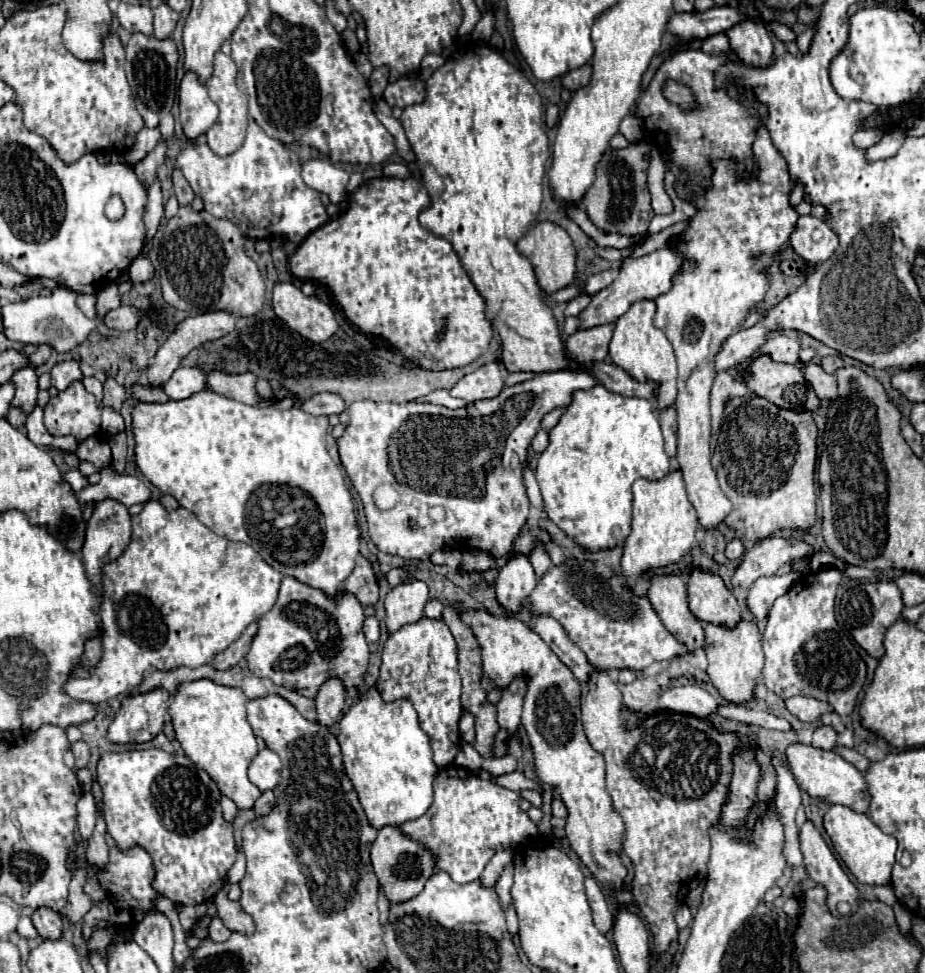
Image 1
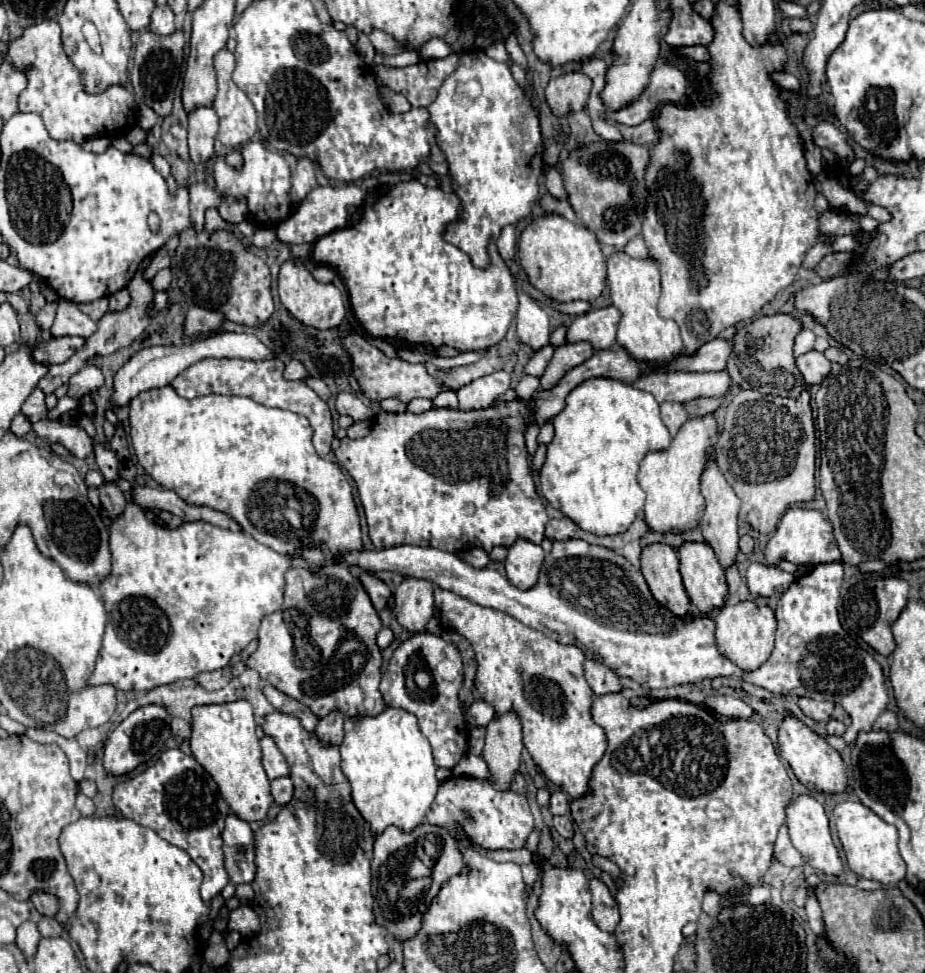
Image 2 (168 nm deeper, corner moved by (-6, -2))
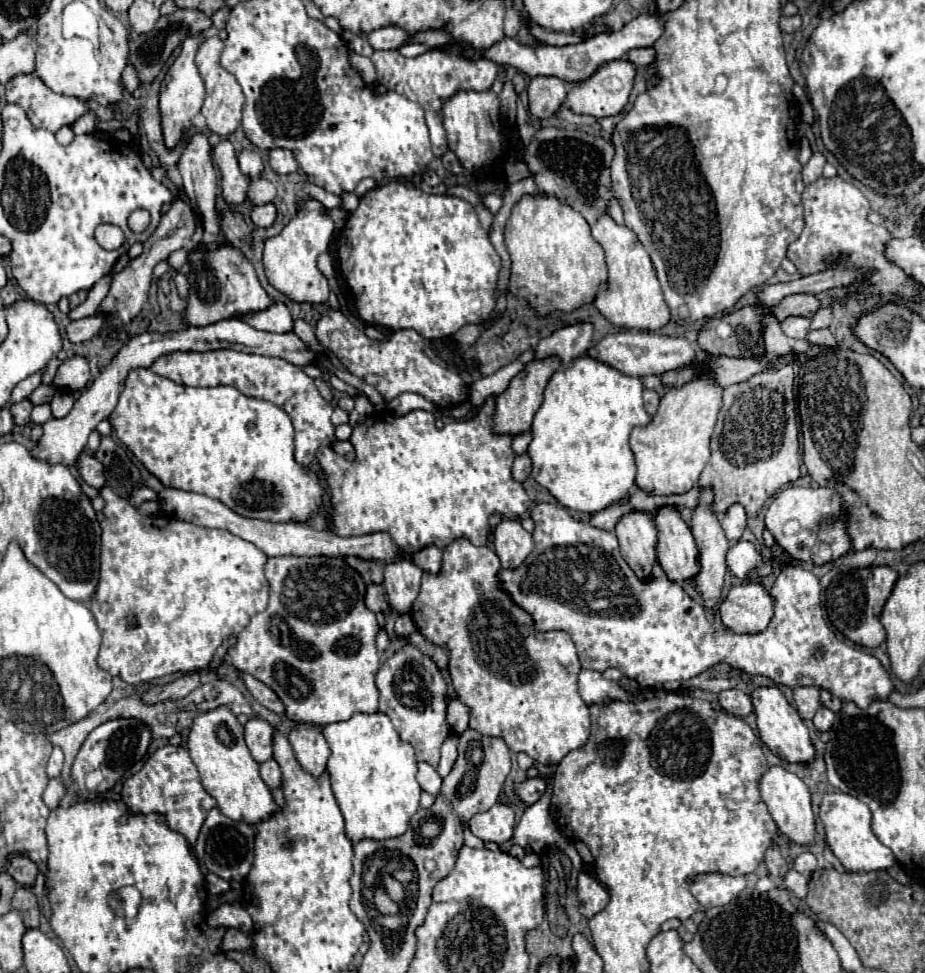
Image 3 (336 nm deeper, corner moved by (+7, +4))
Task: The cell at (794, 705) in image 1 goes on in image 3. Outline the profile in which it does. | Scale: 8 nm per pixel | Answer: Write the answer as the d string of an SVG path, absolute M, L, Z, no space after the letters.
M816 686L794 688L794 702L798 706L800 716L804 720L812 720L816 710L820 708L820 690Z

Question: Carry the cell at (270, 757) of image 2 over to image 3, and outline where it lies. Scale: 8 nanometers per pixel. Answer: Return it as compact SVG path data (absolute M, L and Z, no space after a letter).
M252 718L244 726L246 730L246 744L252 752L252 758L262 764L272 758L272 738L274 738L274 726L268 724L262 718Z

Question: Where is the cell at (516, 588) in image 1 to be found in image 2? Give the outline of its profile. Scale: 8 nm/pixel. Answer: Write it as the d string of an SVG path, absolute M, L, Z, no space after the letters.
M517 540L509 548L509 554L505 558L505 570L507 570L509 582L523 590L533 588L537 582L543 558L545 558L545 552L541 546L531 544L527 540Z

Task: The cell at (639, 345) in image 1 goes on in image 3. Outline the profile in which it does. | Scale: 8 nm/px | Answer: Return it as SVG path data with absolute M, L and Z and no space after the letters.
M604 214L592 226L592 236L600 242L606 252L608 264L608 284L600 286L594 306L610 320L612 324L636 330L658 330L670 320L670 310L664 302L664 294L660 282L656 278L652 260L642 246L642 242L634 236L634 232L626 226L616 224L610 214Z

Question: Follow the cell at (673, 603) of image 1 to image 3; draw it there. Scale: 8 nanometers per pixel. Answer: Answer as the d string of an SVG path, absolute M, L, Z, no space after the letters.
M632 510L616 524L620 552L638 578L648 578L656 562L656 526L648 512Z

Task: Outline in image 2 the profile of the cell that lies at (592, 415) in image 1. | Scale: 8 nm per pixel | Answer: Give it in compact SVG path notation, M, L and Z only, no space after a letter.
M591 378L579 384L567 396L567 406L553 418L555 436L547 446L547 458L541 468L541 492L547 502L561 510L569 520L573 520L581 530L593 532L597 536L611 536L627 532L633 520L643 512L645 494L639 488L635 476L639 464L647 452L667 450L671 444L669 430L665 428L657 400L643 390L611 378Z

